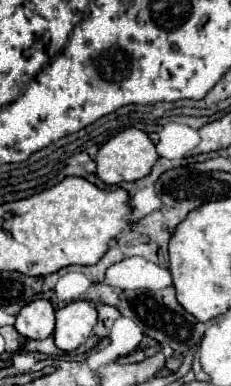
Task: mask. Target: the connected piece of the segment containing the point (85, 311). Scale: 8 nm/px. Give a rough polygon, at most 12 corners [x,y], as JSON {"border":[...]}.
{"border":[[86,300],[56,310],[54,344],[72,352],[96,326]]}

